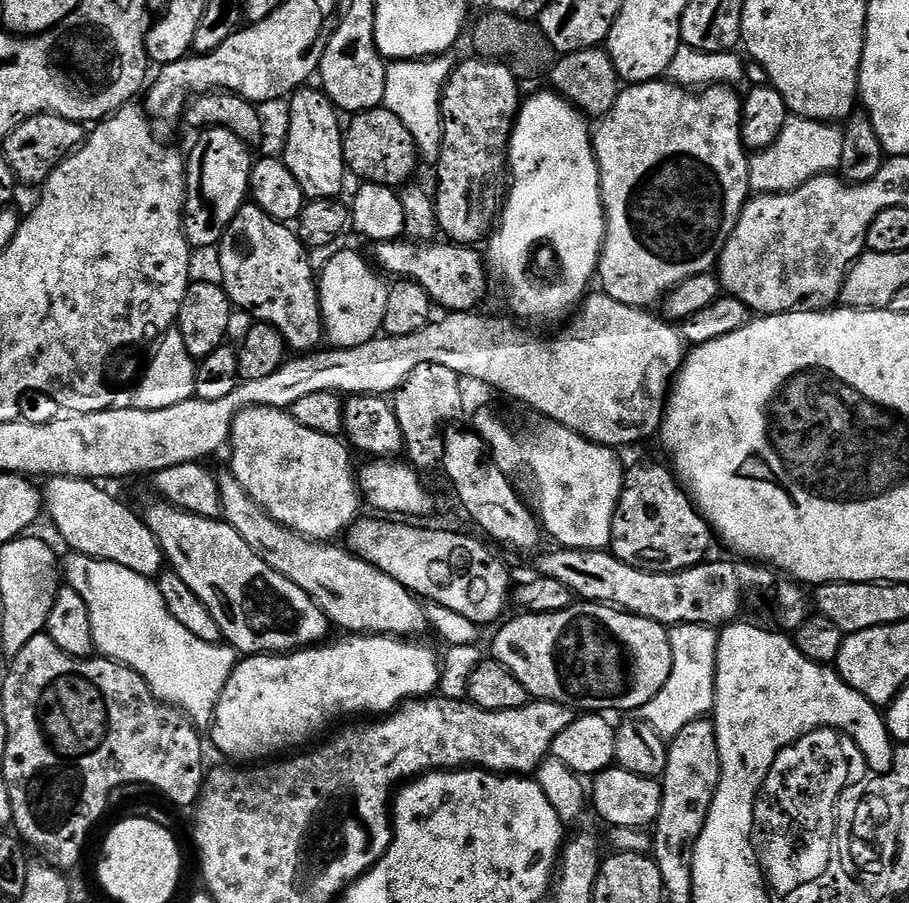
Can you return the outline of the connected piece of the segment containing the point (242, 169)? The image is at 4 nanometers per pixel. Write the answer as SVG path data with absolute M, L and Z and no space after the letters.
M205 128L199 133L196 145L186 156L188 166L188 193L184 203L184 233L188 236L188 242L193 249L215 249L220 239L226 234L230 222L234 222L234 214L246 203L250 196L248 183L252 177L252 165L254 156L251 156L249 145L225 128Z

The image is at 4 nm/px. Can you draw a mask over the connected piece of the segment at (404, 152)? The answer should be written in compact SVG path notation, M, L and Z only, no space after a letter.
M371 108L365 112L355 113L347 121L344 133L344 162L349 173L361 176L361 181L369 184L387 184L403 186L413 179L416 167L422 164L420 151L416 148L414 138L406 126L402 126L402 118L391 112L389 108Z

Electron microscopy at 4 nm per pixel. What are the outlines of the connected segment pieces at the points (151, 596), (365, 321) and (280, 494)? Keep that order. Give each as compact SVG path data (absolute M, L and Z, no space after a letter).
M79 554L69 555L69 560L62 564L62 572L66 577L67 587L78 590L82 594L82 602L90 610L90 626L96 643L95 651L101 657L114 660L132 668L146 683L159 700L180 709L197 729L204 730L212 723L216 714L216 703L220 701L222 690L236 669L238 653L235 648L221 642L211 644L202 642L202 638L194 638L170 610L166 610L166 602L162 602L159 583L153 582L142 574L134 574L134 570L126 570L126 566L118 566L118 562L95 560Z
M335 252L325 262L324 273L318 276L320 312L324 316L326 340L337 348L362 346L375 340L384 327L389 285L380 281L381 273L371 263L368 265L358 253Z
M244 408L236 415L232 423L231 448L232 465L230 465L230 471L234 478L238 478L242 490L246 490L246 494L250 494L250 498L254 498L254 502L258 502L258 506L262 506L262 510L266 510L266 514L270 514L270 518L274 518L282 526L294 530L299 536L305 536L307 540L321 542L335 541L337 539L335 536L343 537L352 527L352 523L361 515L362 497L358 487L358 476L354 468L352 472L352 460L348 457L349 445L340 436L318 434L318 430L310 430L306 426L302 426L302 422L298 422L292 417L291 411L282 408Z

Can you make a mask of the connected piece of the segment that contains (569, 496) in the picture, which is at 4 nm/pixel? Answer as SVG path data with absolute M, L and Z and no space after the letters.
M486 404L475 410L470 426L504 474L513 475L517 464L529 464L536 484L534 510L543 531L549 533L559 547L603 551L611 545L613 516L626 471L617 449L592 443L576 431L552 421L543 423L536 432L504 432L501 416Z

